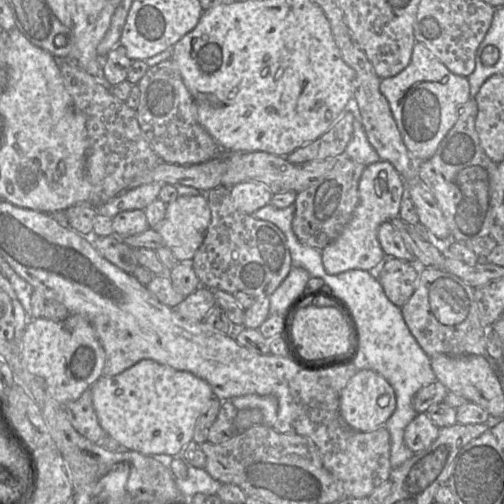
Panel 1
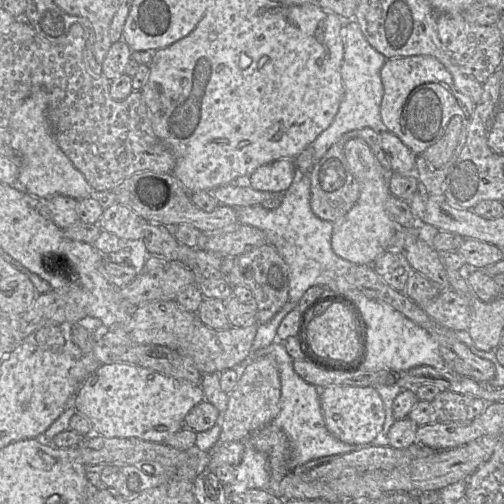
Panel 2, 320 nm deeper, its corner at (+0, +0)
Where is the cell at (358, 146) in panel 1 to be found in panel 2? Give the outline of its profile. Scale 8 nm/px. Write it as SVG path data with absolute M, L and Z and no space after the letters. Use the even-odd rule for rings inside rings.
M354 19L345 21L343 26L344 54L341 67L344 96L330 126L321 132L311 144L314 164L347 132L367 127L383 130L380 114L383 85L380 74L387 59L368 43Z

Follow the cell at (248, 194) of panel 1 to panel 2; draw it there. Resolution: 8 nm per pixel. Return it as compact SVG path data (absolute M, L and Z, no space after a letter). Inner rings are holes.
M279 159L258 167L249 177L249 186L258 191L285 192L295 177L293 159Z

